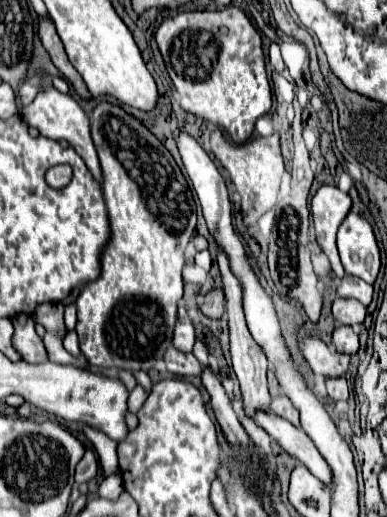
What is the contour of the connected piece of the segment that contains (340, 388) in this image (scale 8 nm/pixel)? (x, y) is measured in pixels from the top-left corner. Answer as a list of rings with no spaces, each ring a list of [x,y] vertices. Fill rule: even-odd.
[[[326,378],[326,388],[332,400],[348,400],[350,386],[346,378]]]

